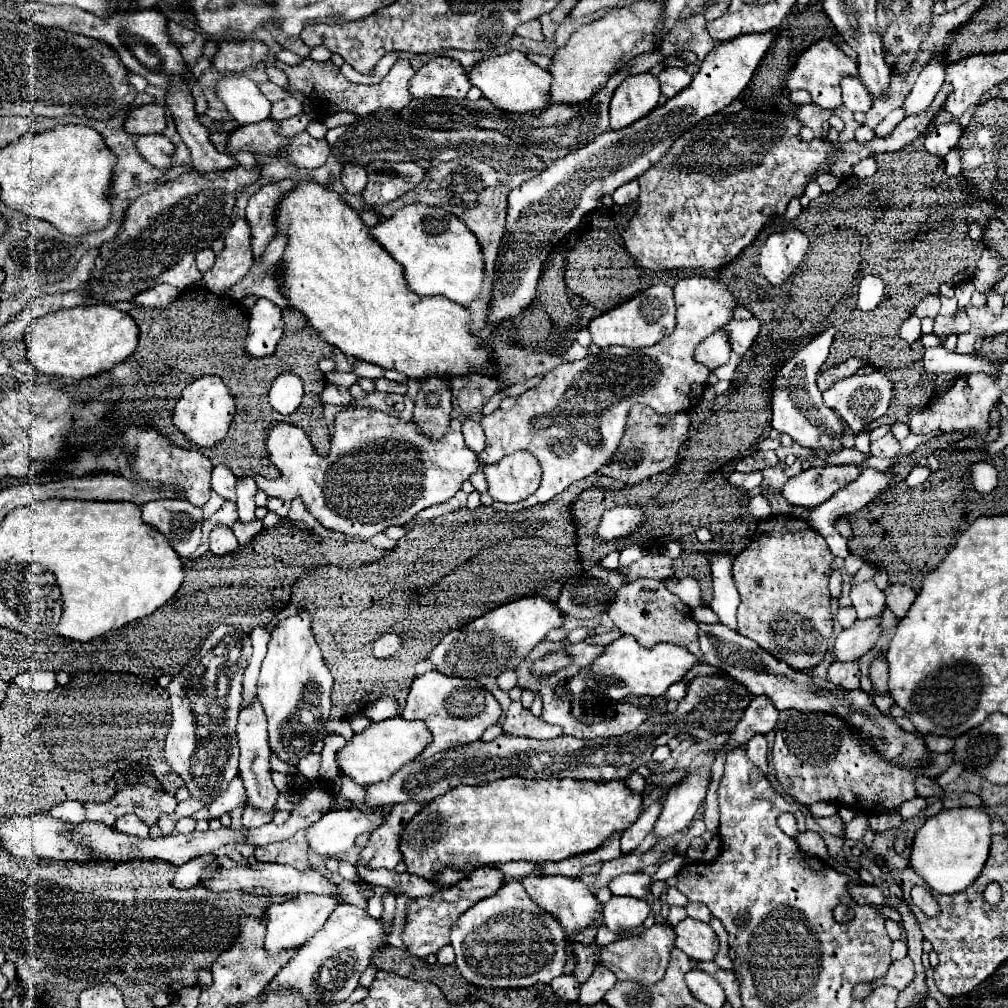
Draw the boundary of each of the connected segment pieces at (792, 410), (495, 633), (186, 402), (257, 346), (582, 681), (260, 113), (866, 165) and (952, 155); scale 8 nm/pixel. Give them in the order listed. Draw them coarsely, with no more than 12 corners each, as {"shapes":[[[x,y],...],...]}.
{"shapes":[[[835,328],[777,372],[771,426],[807,450],[843,450],[815,384]],[[525,596],[449,632],[429,660],[447,676],[517,668],[565,614]],[[219,376],[183,390],[173,424],[197,446],[227,434],[235,400]],[[259,298],[245,352],[263,358],[283,334],[281,308]],[[621,636],[575,678],[573,698],[665,696],[697,664],[675,644]],[[245,74],[215,94],[241,126],[271,116],[271,102]],[[869,157],[853,167],[857,178],[872,177],[877,170],[876,161]],[[957,150],[945,156],[947,178],[961,176],[961,162]]]}

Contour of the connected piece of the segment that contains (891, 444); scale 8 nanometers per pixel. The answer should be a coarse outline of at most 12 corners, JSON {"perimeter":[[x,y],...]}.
{"perimeter":[[887,432],[871,442],[871,456],[899,456],[897,438]]}

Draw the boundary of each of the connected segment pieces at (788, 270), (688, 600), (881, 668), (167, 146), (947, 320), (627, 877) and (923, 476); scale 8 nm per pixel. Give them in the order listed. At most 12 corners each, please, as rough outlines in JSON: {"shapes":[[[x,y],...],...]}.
{"shapes":[[[799,230],[771,234],[759,272],[779,286],[805,260]],[[693,578],[665,580],[665,588],[689,608],[703,606]],[[881,656],[871,664],[871,682],[887,694],[887,660]],[[163,134],[137,136],[135,148],[155,168],[169,168],[175,146]],[[965,310],[935,318],[935,334],[969,332]],[[621,874],[607,886],[615,896],[647,898],[651,876]],[[915,466],[907,476],[907,486],[915,488],[929,478],[929,468]]]}

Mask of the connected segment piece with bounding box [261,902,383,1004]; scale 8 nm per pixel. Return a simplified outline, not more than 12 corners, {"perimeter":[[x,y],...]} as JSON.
{"perimeter":[[343,902],[263,990],[343,1002],[381,920]]}

